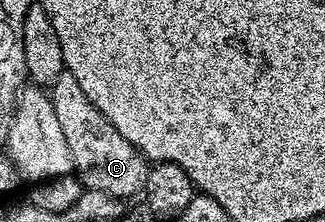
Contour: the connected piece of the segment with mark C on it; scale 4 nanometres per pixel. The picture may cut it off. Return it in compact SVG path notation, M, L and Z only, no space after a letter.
M64 72L56 79L55 84L50 86L51 102L53 103L53 111L57 111L57 123L61 123L61 131L65 135L65 143L69 143L69 151L73 155L77 169L77 176L88 190L96 193L107 193L111 197L120 199L128 199L134 193L142 194L147 188L147 171L149 162L139 149L125 139L125 135L121 135L113 128L105 119L105 115L101 115L101 111L97 111L97 107L93 105L85 95L85 91L81 89L81 83L73 77L69 72Z

